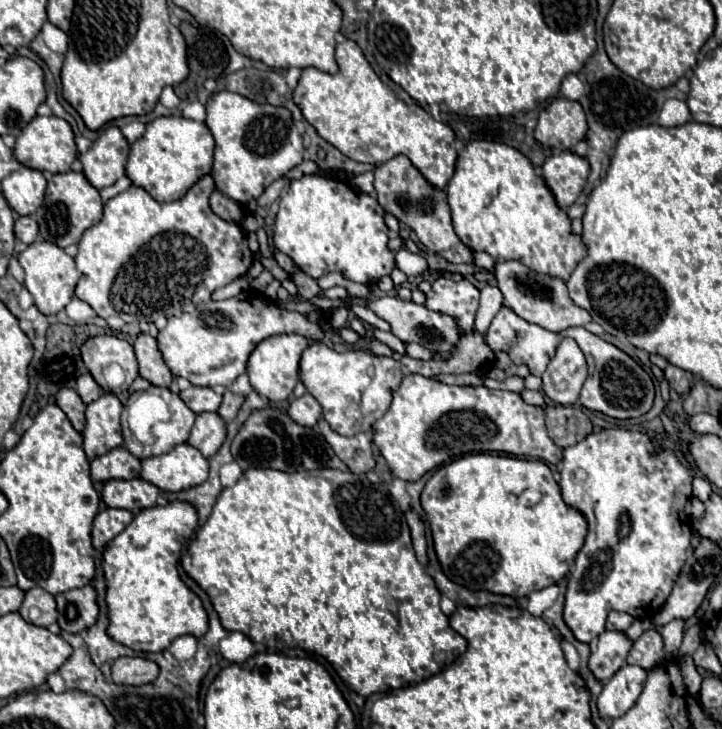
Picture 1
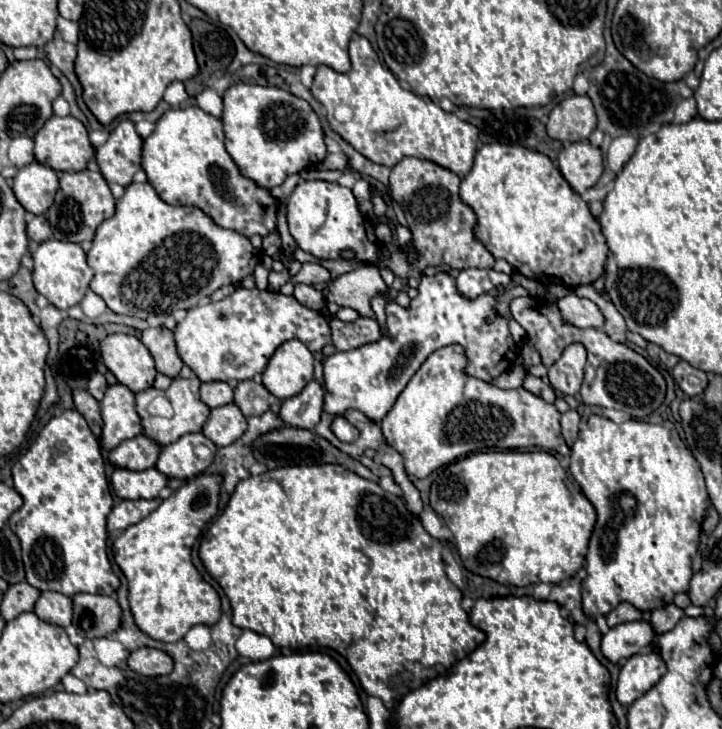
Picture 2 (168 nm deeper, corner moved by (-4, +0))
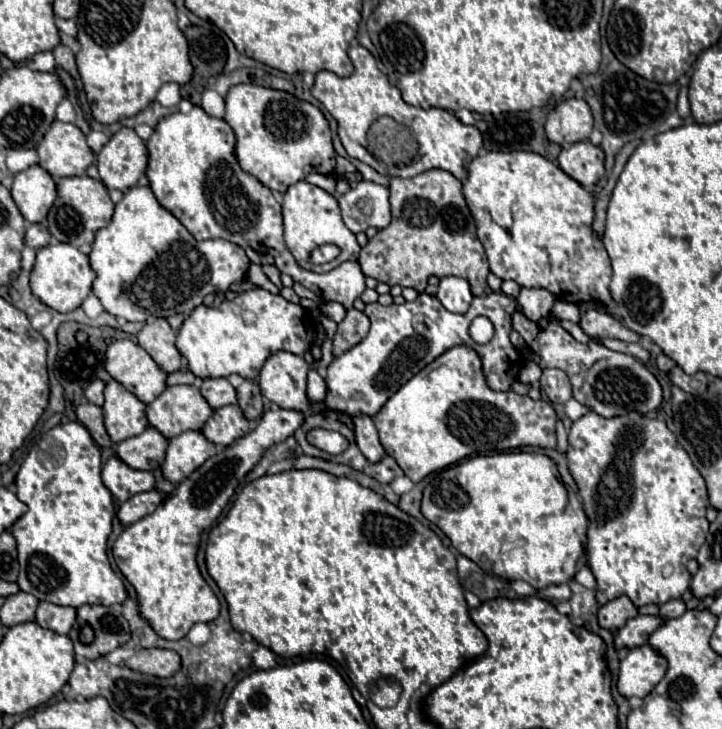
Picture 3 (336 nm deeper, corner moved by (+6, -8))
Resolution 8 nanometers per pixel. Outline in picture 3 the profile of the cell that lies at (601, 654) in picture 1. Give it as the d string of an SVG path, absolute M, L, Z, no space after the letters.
M638 614L636 618L632 618L630 622L626 622L626 626L622 626L620 630L614 632L614 648L622 650L622 648L638 648L644 646L648 642L648 636L662 624L664 620L660 616L642 616Z

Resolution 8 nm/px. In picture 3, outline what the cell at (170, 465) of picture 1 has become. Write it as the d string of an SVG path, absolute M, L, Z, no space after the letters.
M184 432L180 436L174 436L166 448L162 474L168 482L178 484L196 468L200 468L214 452L216 446L208 442L202 432Z

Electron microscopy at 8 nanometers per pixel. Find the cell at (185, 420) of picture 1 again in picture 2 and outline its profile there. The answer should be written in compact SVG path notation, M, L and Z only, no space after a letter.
M180 376L174 378L172 386L164 392L174 408L172 418L156 420L152 432L148 432L148 426L144 426L144 434L154 438L160 446L166 446L176 442L184 434L200 432L210 414L210 408L204 406L204 402L200 402L200 384L202 382L196 376L188 380Z

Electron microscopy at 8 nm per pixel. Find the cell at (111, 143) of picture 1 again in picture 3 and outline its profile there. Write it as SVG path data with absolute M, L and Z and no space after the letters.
M120 128L110 138L110 142L96 156L96 166L100 180L108 190L126 192L138 178L137 185L149 185L145 175L146 146L132 128Z

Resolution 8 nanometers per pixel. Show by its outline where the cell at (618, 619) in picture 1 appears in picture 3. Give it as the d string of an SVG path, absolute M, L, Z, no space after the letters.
M622 596L622 598L616 598L616 600L608 602L606 606L600 606L598 624L600 624L600 628L606 628L606 630L614 632L614 630L622 628L634 616L638 616L636 606L626 596Z

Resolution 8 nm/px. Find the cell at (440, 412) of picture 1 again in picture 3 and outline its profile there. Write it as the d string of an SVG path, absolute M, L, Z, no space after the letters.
M454 346L422 368L412 380L408 380L374 416L374 424L380 434L380 444L390 454L404 474L412 482L420 482L430 472L448 468L474 454L494 454L504 450L516 450L522 446L556 448L556 412L544 400L532 400L516 392L494 392L482 378L482 366L478 354L470 346Z

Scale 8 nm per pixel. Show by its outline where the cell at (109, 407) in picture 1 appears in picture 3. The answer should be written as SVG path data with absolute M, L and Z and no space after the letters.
M110 380L104 388L102 412L104 412L104 426L112 444L138 436L148 426L144 416L144 404L114 380Z

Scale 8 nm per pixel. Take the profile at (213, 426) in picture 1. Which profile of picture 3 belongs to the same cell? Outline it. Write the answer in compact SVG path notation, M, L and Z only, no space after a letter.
M224 406L214 410L206 420L202 434L216 446L230 446L248 432L248 420L238 406Z

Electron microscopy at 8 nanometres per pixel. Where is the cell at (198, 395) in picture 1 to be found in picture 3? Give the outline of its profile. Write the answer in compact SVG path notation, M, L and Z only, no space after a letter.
M226 378L204 380L200 386L200 392L206 398L206 402L210 404L210 408L214 408L214 410L228 406L228 404L236 404L236 392Z

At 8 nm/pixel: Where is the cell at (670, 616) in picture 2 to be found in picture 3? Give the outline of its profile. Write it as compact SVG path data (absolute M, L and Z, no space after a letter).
M674 600L674 602L666 602L666 604L662 604L658 616L664 618L664 620L672 620L672 618L680 618L680 616L684 614L684 610L686 610L684 602L682 602L682 600Z

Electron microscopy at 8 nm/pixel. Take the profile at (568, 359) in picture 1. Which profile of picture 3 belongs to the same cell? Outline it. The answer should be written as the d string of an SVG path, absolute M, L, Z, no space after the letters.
M546 368L542 372L540 384L542 384L542 392L554 404L566 404L572 398L570 380L568 380L566 372L560 370L560 368Z

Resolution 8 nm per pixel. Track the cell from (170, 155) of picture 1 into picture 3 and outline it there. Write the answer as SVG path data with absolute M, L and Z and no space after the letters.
M194 106L188 114L174 112L156 124L146 148L146 176L156 200L172 212L196 240L222 238L242 248L250 246L260 254L272 254L280 272L318 294L322 302L334 300L350 310L354 300L360 298L366 286L358 262L342 262L326 274L308 272L298 266L282 238L280 204L266 186L238 166L234 158L234 132L224 120L208 116L200 106Z

